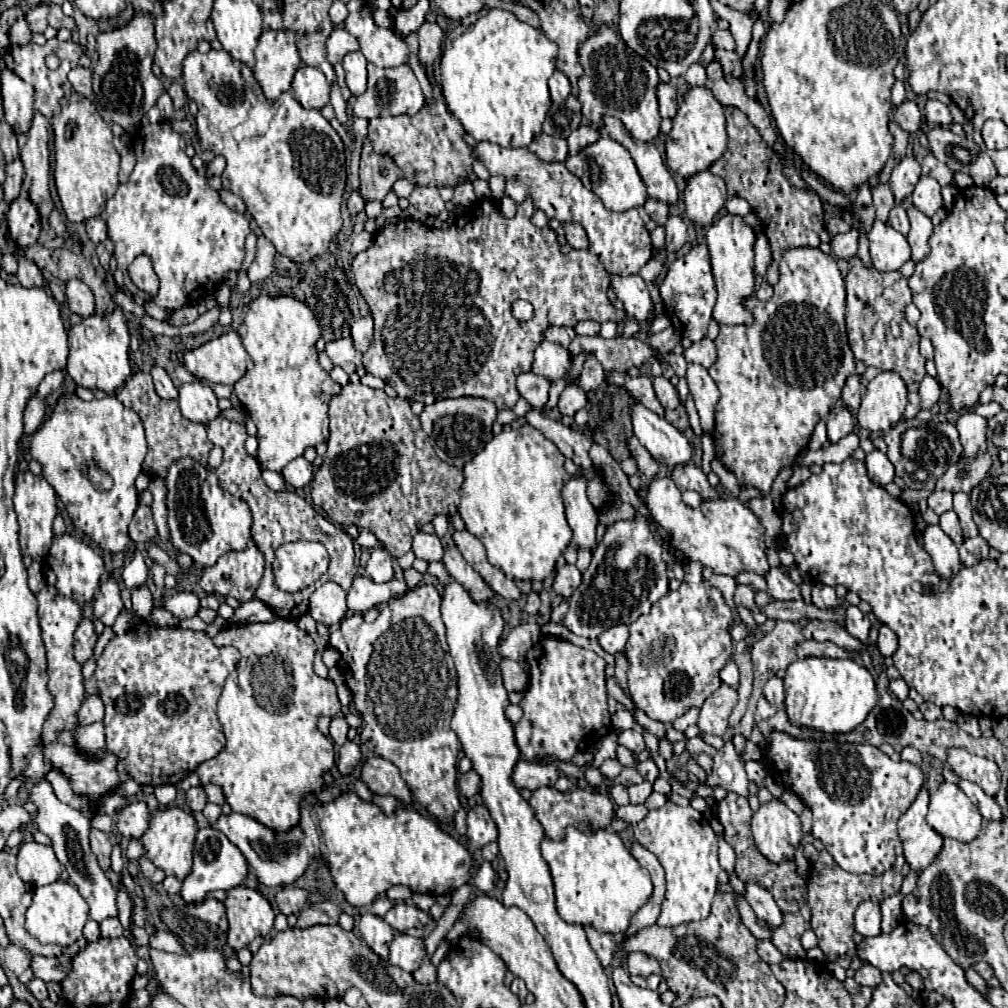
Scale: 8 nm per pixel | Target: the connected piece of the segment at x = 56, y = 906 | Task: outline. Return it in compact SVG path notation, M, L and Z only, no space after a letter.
M57 880L53 884L47 884L47 886L41 886L35 890L33 904L29 906L27 916L25 916L25 928L41 944L69 946L83 936L83 926L89 918L87 914L89 914L89 906L83 900L83 896L79 894L79 890L65 880Z

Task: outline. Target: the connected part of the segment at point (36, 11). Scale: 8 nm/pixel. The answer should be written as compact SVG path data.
M37 6L37 8L33 8L33 10L29 10L25 14L25 20L27 20L33 34L45 32L45 28L47 28L47 12L49 12L47 6Z

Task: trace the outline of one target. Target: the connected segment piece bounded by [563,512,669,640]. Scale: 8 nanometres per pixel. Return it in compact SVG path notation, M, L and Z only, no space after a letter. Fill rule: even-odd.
M635 512L633 520L619 520L607 526L607 532L603 540L593 550L593 560L589 568L583 572L583 582L577 588L579 594L573 594L569 598L569 612L563 620L563 624L577 636L585 636L589 640L597 640L601 632L607 628L613 628L617 624L631 624L641 614L647 614L653 602L657 602L661 596L669 592L669 580L665 572L665 562L661 558L661 542L653 538L651 534L651 522Z

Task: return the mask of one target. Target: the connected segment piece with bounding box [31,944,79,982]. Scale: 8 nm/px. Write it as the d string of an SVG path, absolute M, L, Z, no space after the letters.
M79 944L69 946L61 958L31 956L31 970L35 978L43 982L61 982L61 978L65 978L65 970L69 968L69 954L73 954L73 950L79 950Z

